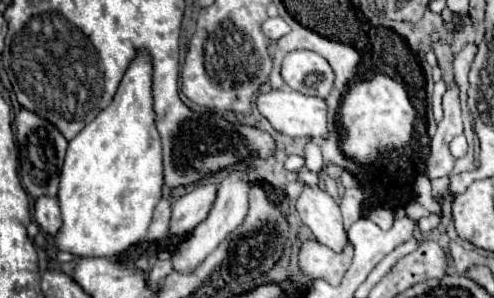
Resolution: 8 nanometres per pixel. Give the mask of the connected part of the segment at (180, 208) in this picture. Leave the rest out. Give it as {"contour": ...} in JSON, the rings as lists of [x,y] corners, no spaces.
{"contour":[[[200,184],[186,196],[182,196],[172,206],[172,218],[170,218],[170,234],[172,236],[186,236],[190,234],[210,212],[216,196],[214,184]]]}

